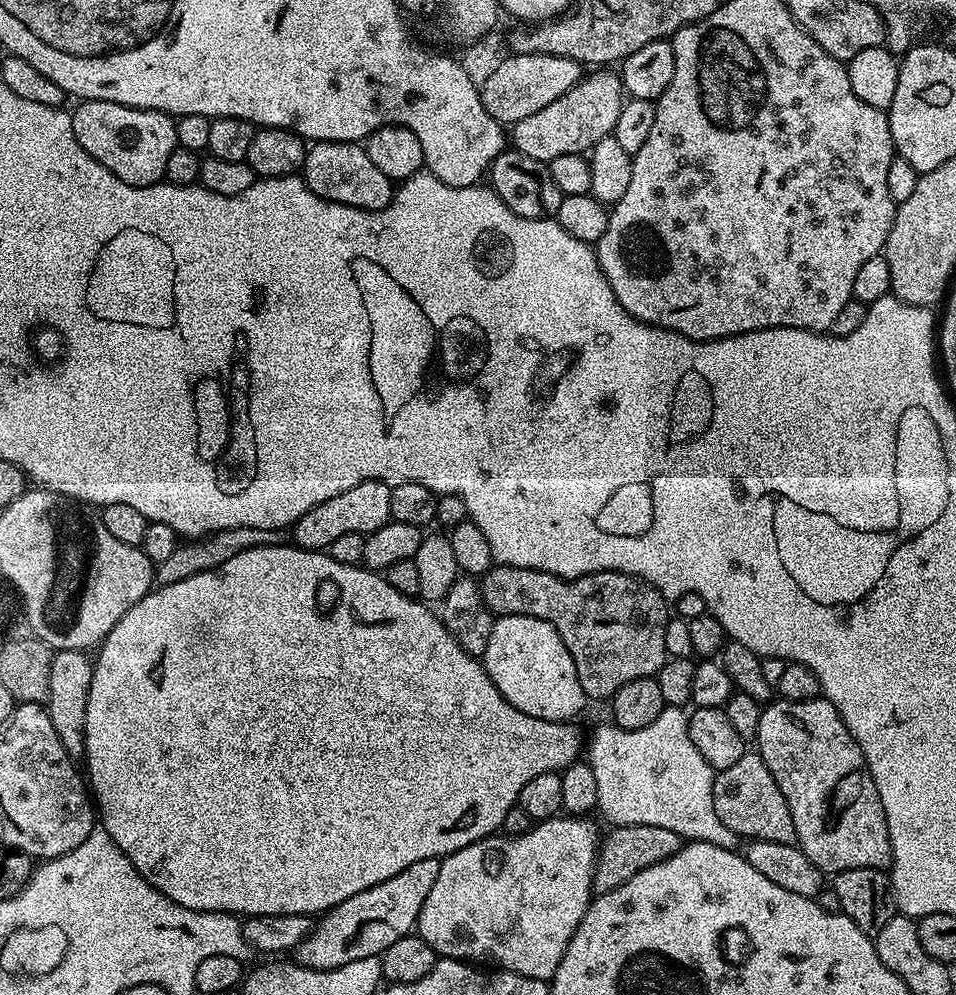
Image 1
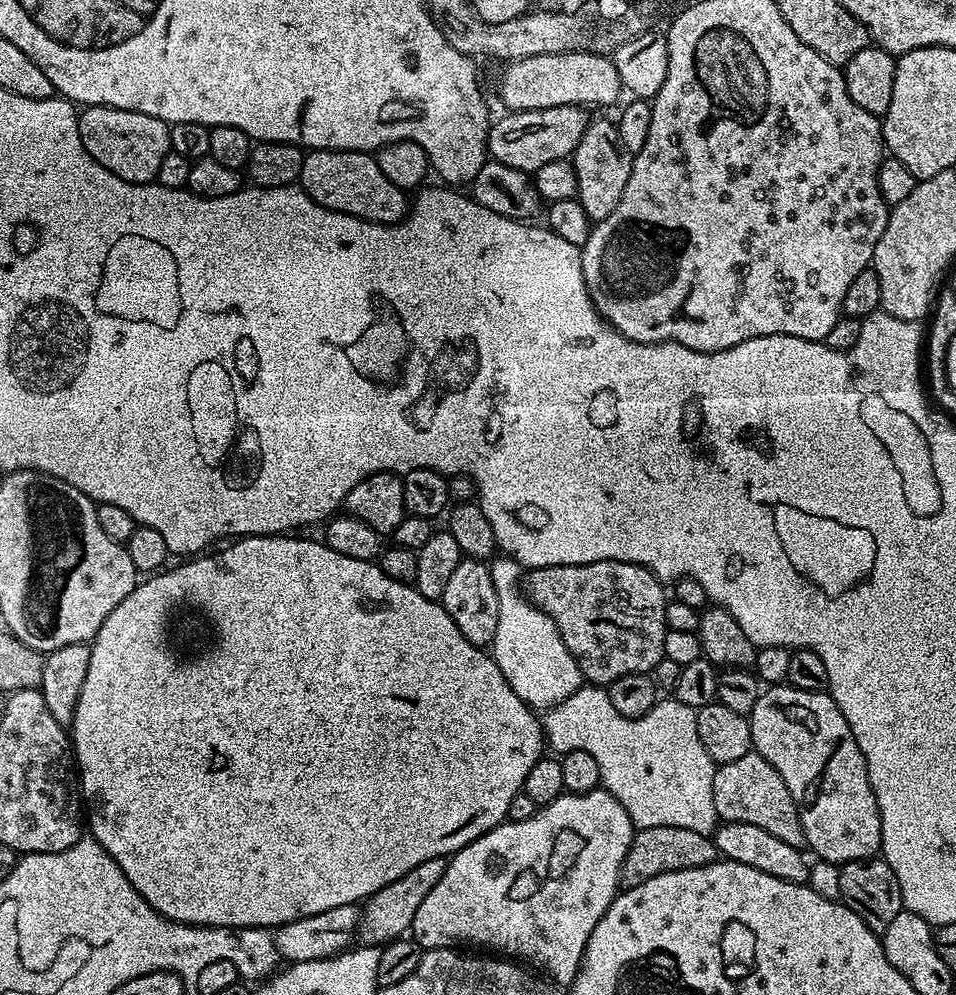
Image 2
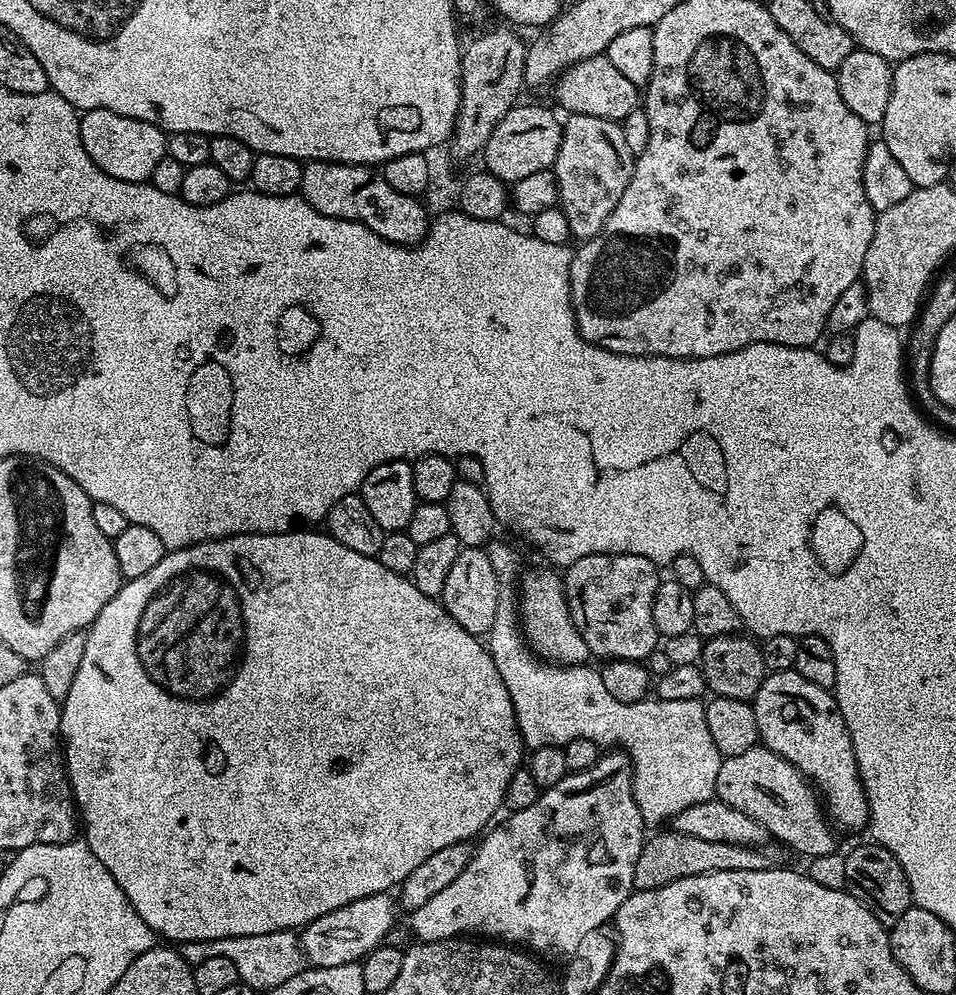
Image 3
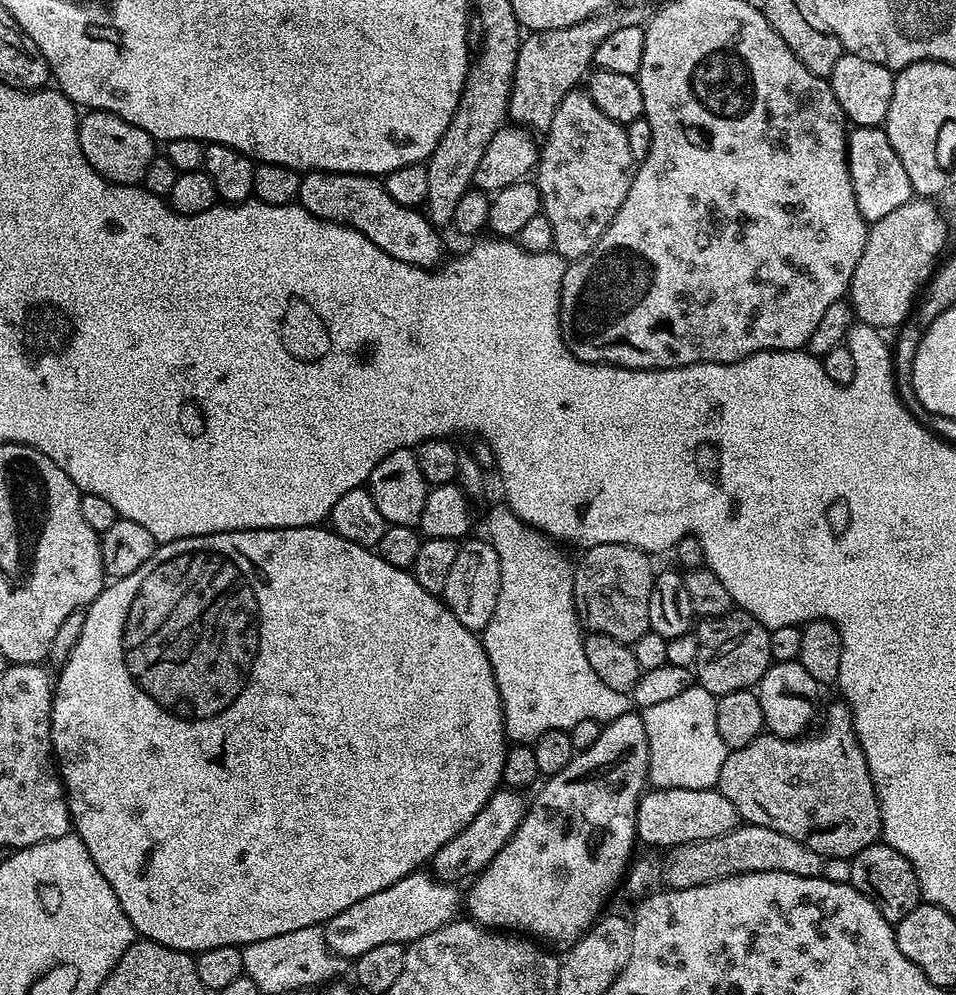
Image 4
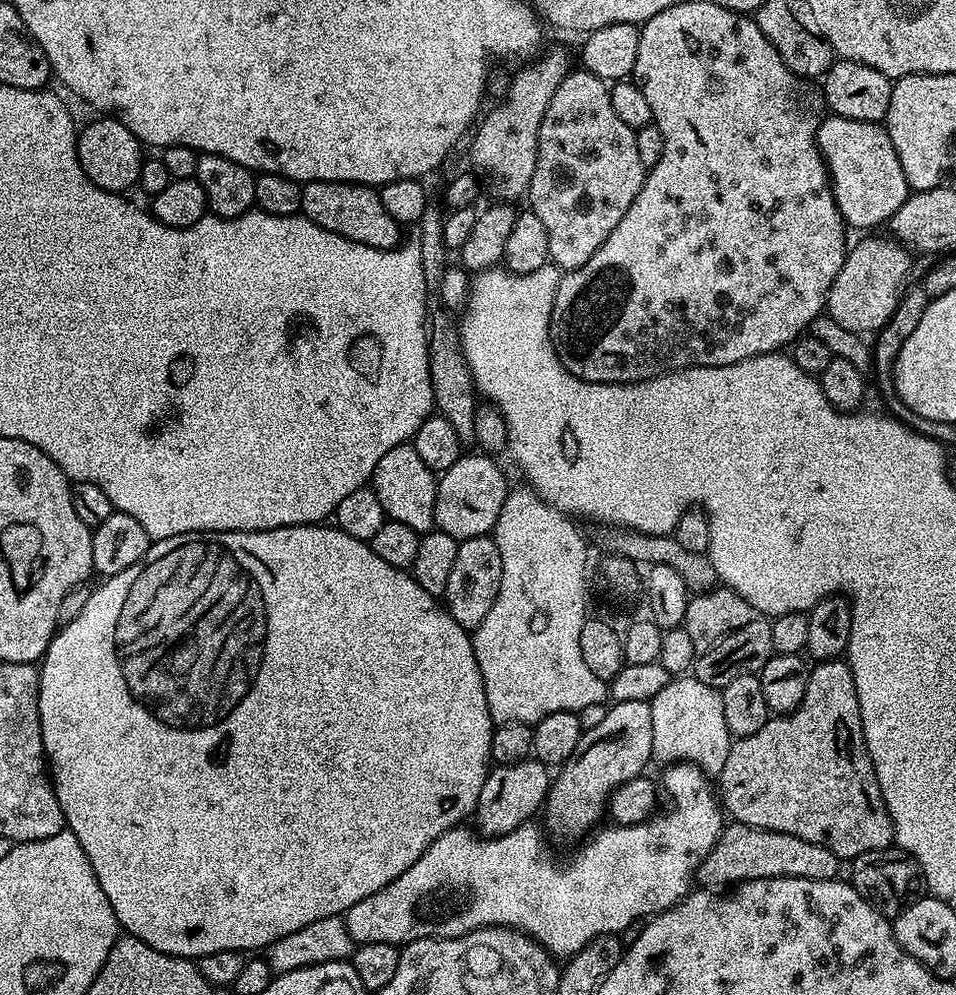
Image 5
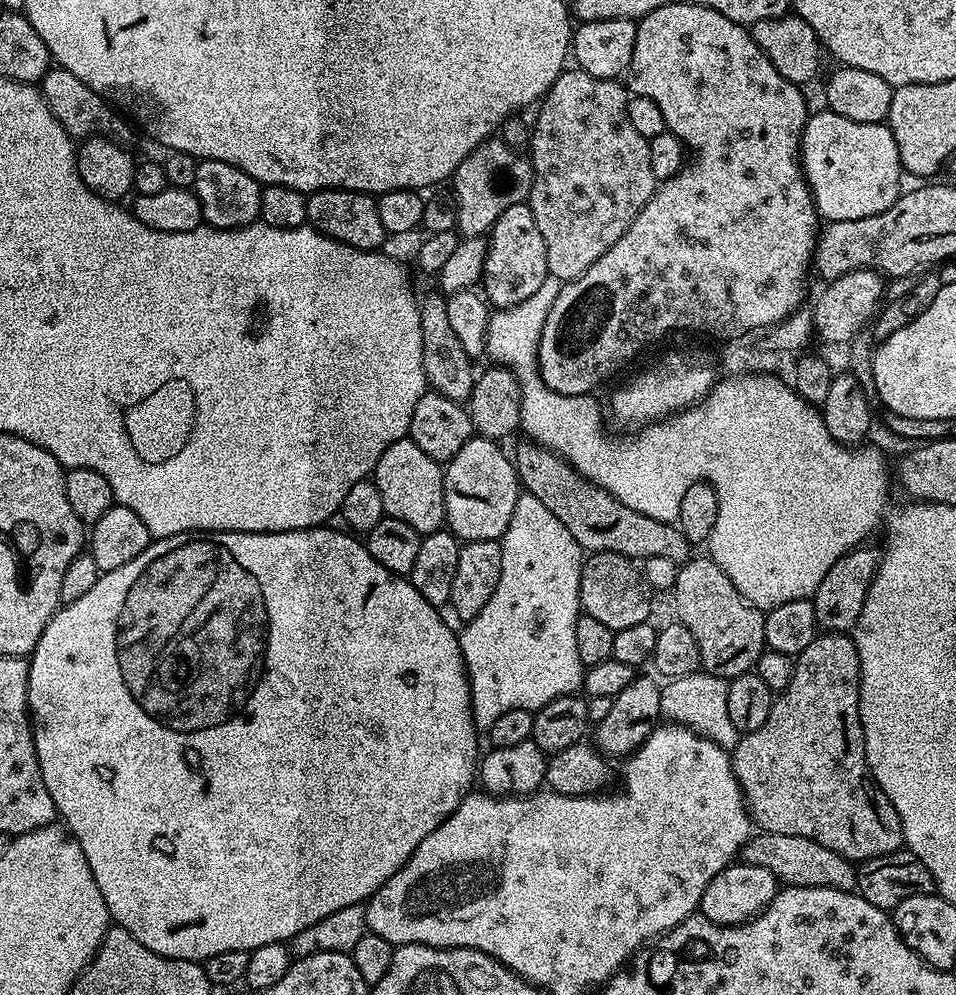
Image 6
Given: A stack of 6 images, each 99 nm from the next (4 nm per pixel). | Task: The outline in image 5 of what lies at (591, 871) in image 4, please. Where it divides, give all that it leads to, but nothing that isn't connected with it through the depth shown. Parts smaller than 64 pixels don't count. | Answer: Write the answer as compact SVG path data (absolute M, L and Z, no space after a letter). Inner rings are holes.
M649 701L613 703L609 707L606 718L602 723L593 728L585 728L580 733L580 741L570 754L566 763L559 765L560 777L551 781L548 798L544 802L542 817L556 832L561 832L568 840L579 841L585 834L591 833L601 823L600 819L606 816L612 792L626 782L641 775L645 771L648 760L653 759L652 747L654 746L654 718L652 706Z

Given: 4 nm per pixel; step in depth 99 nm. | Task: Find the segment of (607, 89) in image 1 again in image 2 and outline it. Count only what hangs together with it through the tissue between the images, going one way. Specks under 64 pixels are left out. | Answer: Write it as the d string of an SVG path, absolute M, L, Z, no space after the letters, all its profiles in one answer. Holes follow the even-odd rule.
M578 104L554 106L546 110L508 112L497 124L495 121L489 127L488 155L506 166L514 166L514 170L534 174L546 166L546 162L569 159L589 123L589 113Z

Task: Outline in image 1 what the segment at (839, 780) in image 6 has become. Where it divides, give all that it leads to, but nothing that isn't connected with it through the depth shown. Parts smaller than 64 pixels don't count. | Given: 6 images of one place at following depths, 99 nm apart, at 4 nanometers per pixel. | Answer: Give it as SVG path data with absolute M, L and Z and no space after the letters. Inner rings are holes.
M752 750L745 751L734 766L726 766L726 770L715 773L714 782L714 814L718 814L718 822L726 826L737 838L749 840L765 840L766 842L782 842L796 844L794 818L790 818L790 806L786 806L786 798L782 790L778 790L778 782L774 782L774 774L766 770L766 762Z

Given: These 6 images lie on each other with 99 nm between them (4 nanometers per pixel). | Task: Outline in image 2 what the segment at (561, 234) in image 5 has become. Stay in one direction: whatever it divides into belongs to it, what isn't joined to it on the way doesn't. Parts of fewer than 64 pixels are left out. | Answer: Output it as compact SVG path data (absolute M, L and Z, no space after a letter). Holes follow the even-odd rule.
M593 119L589 123L570 159L574 166L574 178L578 178L576 199L593 222L605 220L614 214L614 206L618 206L622 190L626 190L626 182L630 182L632 157L633 153L622 146L622 138L611 119Z

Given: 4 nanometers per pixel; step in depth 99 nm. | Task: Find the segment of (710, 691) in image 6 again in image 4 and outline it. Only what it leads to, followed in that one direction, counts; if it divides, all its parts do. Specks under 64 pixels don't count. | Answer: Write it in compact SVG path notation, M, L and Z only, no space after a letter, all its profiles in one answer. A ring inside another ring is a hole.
M693 686L682 690L678 698L643 709L648 735L648 784L652 788L702 790L719 785L722 762L726 762L730 750L718 734L716 701L710 690Z

